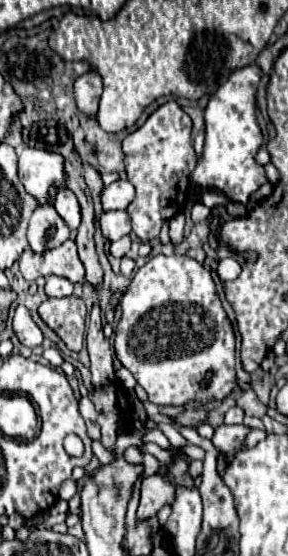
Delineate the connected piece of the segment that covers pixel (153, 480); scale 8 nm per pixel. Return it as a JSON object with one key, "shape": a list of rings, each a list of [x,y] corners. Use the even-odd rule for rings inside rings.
{"shape":[[[181,447],[173,449],[171,461],[161,465],[159,473],[141,479],[137,521],[147,521],[155,517],[163,505],[171,505],[177,487],[193,487],[193,477],[189,475],[189,459]]]}

